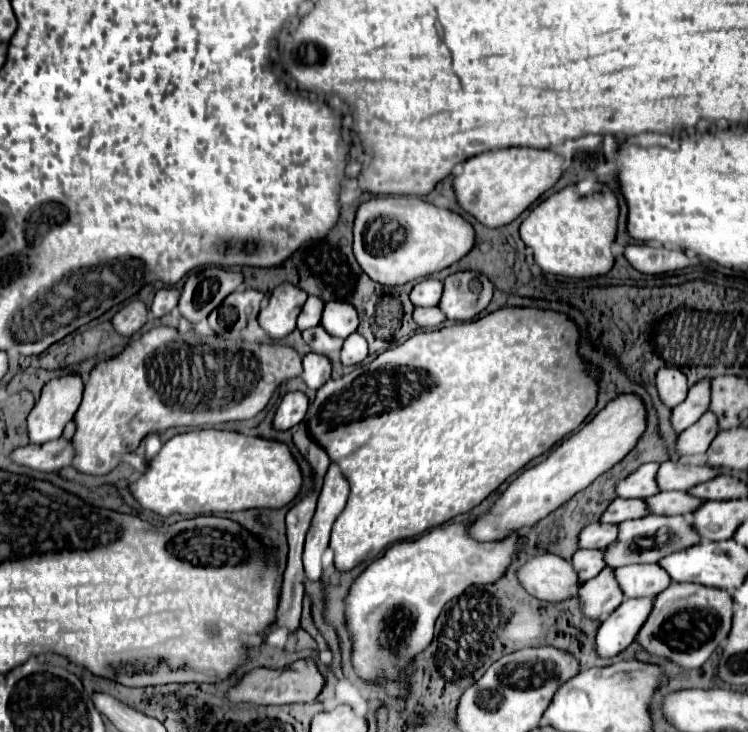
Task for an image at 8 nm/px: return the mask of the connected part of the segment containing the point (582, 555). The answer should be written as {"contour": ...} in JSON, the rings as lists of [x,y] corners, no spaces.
{"contour":[[[578,550],[572,558],[572,566],[576,568],[580,582],[584,584],[586,580],[598,576],[602,572],[602,568],[606,566],[604,562],[604,550]]]}

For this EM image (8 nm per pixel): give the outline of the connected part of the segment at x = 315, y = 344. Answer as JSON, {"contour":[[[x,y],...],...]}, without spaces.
{"contour":[[[320,324],[304,330],[302,338],[314,352],[324,352],[324,354],[330,354],[330,356],[338,356],[340,348],[342,348],[342,340],[336,338],[336,336],[330,336]]]}

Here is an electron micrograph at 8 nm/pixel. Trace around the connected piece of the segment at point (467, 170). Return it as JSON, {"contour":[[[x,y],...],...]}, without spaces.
{"contour":[[[506,148],[478,154],[464,162],[464,170],[454,178],[454,190],[460,206],[476,216],[484,226],[498,228],[516,220],[532,202],[550,190],[562,176],[564,158],[550,150]]]}

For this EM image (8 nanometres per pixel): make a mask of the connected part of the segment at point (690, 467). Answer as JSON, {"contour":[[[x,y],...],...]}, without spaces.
{"contour":[[[668,460],[668,462],[660,464],[658,486],[660,486],[660,490],[690,490],[698,482],[708,482],[714,476],[718,476],[716,468]]]}

